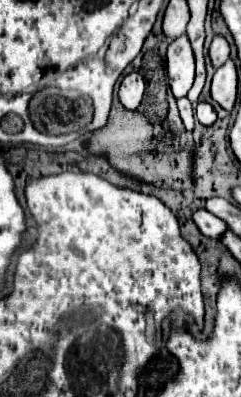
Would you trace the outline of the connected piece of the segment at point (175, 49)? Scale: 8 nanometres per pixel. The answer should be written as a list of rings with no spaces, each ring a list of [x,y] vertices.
[[[186,35],[176,37],[166,51],[166,73],[168,83],[176,99],[184,97],[194,81],[194,55]]]

